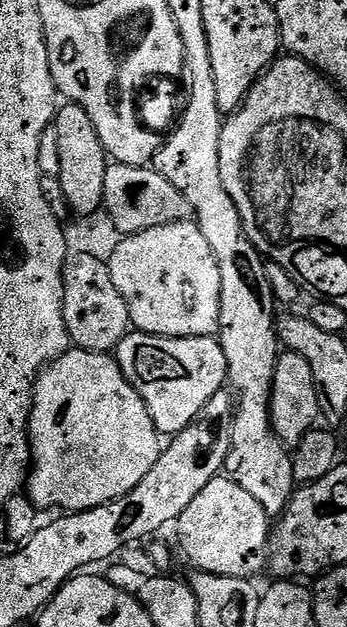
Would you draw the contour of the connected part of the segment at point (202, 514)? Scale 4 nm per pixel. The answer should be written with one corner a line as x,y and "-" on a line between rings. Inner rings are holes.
226,475
215,477
181,511
177,522
179,545
187,561
200,573
212,573
228,579
255,579
269,565
269,518
267,512
237,483

